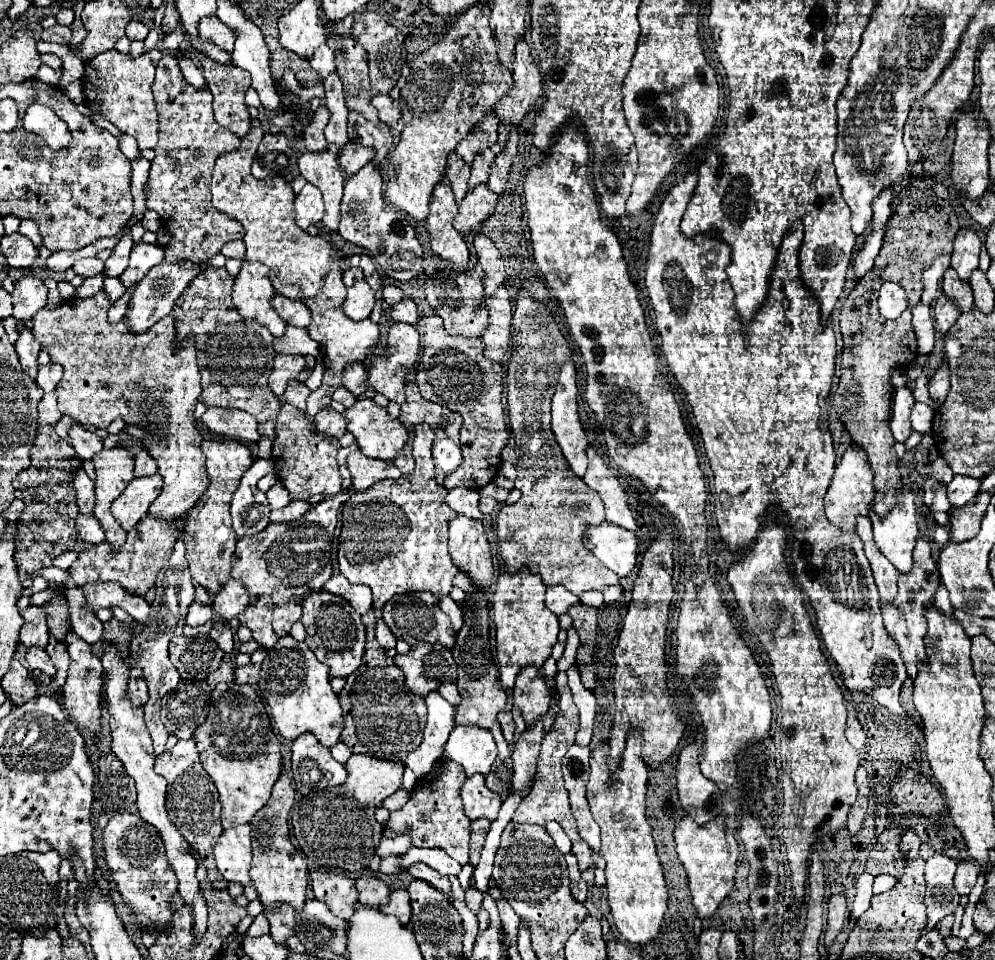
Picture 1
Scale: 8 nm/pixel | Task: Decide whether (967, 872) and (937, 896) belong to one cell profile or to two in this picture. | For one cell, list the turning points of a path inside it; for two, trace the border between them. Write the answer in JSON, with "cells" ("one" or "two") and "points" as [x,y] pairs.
{"cells":"two","points":[[957,861],[957,870],[954,876],[954,886],[956,887],[956,890],[958,891],[958,894],[961,897]]}

